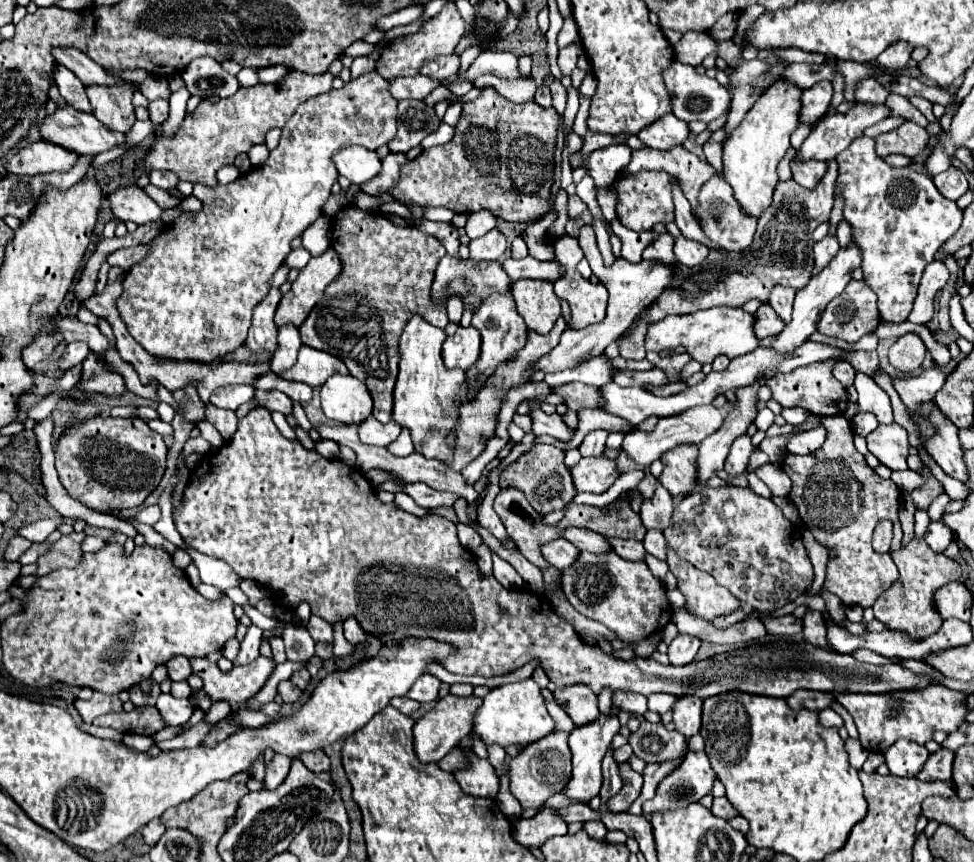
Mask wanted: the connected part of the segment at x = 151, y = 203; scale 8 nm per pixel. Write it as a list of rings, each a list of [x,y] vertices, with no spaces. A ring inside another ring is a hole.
[[[136,185],[122,187],[112,193],[110,203],[114,217],[122,221],[134,221],[138,225],[160,221],[164,213],[164,209]]]

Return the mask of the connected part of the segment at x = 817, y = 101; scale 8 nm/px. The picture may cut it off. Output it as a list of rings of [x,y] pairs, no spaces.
[[[818,81],[802,93],[802,123],[816,123],[828,111],[830,99],[834,95],[830,81]]]

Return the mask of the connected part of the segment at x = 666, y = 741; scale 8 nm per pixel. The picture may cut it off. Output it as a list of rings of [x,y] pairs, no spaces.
[[[642,721],[638,731],[630,735],[628,743],[634,749],[634,755],[646,763],[662,763],[684,759],[688,753],[686,737],[678,731],[666,731],[660,723]]]

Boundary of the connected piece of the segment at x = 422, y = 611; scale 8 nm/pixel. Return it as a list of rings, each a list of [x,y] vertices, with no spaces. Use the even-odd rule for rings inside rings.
[[[252,409],[246,417],[242,417],[238,421],[238,429],[232,435],[232,439],[226,445],[222,445],[216,453],[208,453],[200,461],[200,465],[192,471],[190,483],[188,483],[188,487],[184,491],[184,505],[174,513],[174,523],[176,523],[176,529],[182,535],[186,545],[198,549],[204,555],[222,559],[242,579],[252,579],[252,581],[256,581],[260,585],[270,585],[276,591],[284,591],[284,603],[282,605],[288,607],[288,609],[294,609],[300,601],[308,601],[310,607],[312,607],[312,613],[322,617],[322,619],[326,619],[328,623],[344,621],[346,617],[352,615],[352,617],[358,619],[358,623],[362,625],[362,629],[366,633],[376,635],[382,643],[392,643],[392,641],[400,641],[402,637],[414,635],[414,637],[438,637],[442,641],[450,641],[452,645],[458,645],[458,653],[454,657],[448,657],[446,661],[442,661],[442,665],[450,673],[456,673],[456,675],[480,675],[480,677],[488,677],[488,679],[490,677],[500,677],[500,675],[516,671],[518,667],[522,667],[528,661],[532,661],[534,657],[538,657],[542,669],[546,671],[550,681],[556,683],[558,687],[566,687],[566,685],[574,685],[574,683],[586,683],[586,685],[592,687],[592,691],[596,695],[600,693],[602,687],[610,687],[612,691],[622,689],[622,691],[636,691],[636,693],[642,693],[642,695],[672,693],[672,695],[678,695],[678,697],[680,695],[698,695],[702,699],[706,699],[710,695],[726,693],[726,691],[746,691],[746,693],[758,693],[758,695],[770,695],[770,697],[790,697],[794,693],[794,689],[822,689],[822,691],[830,691],[830,693],[844,693],[844,691],[850,691],[850,693],[890,693],[890,691],[898,691],[898,689],[922,689],[922,685],[938,683],[936,679],[930,679],[930,677],[924,677],[924,675],[914,675],[914,673],[910,673],[908,669],[904,669],[904,667],[900,667],[896,663],[884,663],[884,665],[878,665],[878,667],[870,665],[870,663],[860,663],[852,655],[842,655],[842,653],[826,651],[826,649],[820,649],[820,647],[814,647],[814,645],[806,643],[804,639],[778,639],[778,641],[758,643],[758,645],[750,645],[750,647],[744,647],[744,649],[738,649],[738,651],[732,651],[732,653],[720,653],[720,655],[714,655],[714,657],[704,659],[704,661],[692,661],[690,665],[682,665],[682,667],[660,665],[654,659],[642,659],[642,657],[636,657],[636,659],[630,659],[630,661],[622,661],[622,659],[616,659],[612,655],[606,655],[600,647],[584,643],[582,637],[574,631],[572,623],[568,623],[562,617],[558,617],[554,607],[552,607],[552,603],[542,593],[522,591],[522,589],[504,589],[494,577],[482,579],[480,573],[478,573],[478,565],[476,565],[474,555],[468,549],[464,549],[462,545],[458,549],[458,533],[456,533],[456,525],[452,521],[448,521],[446,517],[440,517],[440,515],[416,517],[412,513],[406,513],[406,511],[398,509],[396,503],[380,503],[376,493],[374,493],[374,487],[370,485],[368,477],[360,469],[356,469],[356,467],[352,469],[352,467],[340,463],[338,459],[324,459],[320,453],[304,449],[298,439],[286,439],[278,431],[278,427],[272,421],[270,411],[266,411],[266,409]],[[500,609],[506,609],[508,613],[502,615]]]

